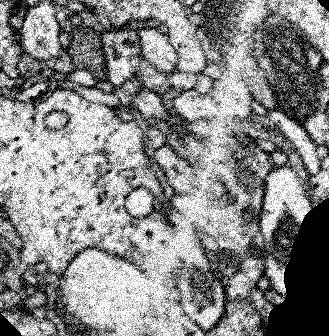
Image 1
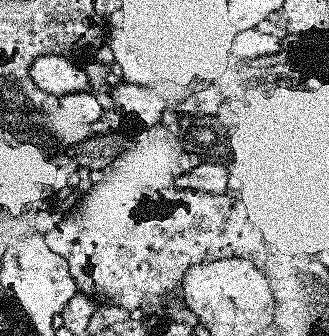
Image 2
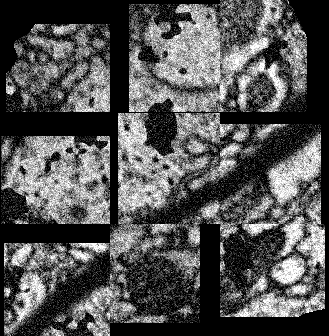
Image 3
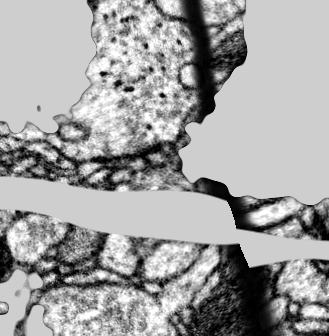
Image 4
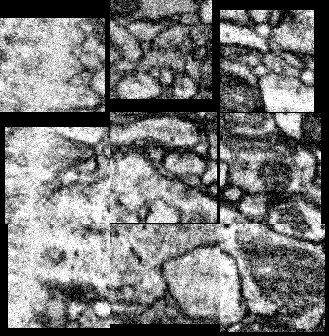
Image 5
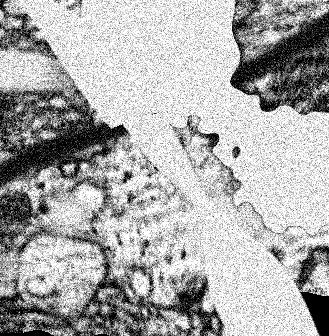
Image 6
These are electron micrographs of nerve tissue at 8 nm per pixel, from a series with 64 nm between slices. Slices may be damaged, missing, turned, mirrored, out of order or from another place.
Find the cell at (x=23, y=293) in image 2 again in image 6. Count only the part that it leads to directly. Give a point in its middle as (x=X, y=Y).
(x=290, y=234)

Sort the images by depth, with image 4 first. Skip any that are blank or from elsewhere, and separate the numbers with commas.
4, 1, 3, 5, 6, 2

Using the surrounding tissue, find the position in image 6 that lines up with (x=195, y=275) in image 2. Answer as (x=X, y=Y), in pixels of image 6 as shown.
(x=95, y=252)

